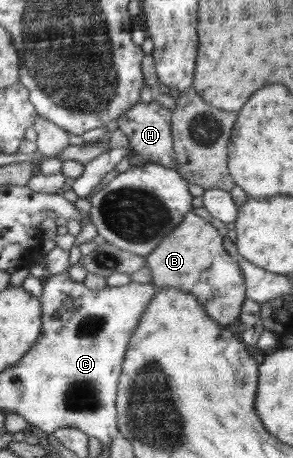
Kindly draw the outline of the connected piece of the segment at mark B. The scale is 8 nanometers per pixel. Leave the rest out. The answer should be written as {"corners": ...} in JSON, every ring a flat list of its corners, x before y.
{"corners":[[190,211,178,226,171,231,172,235,167,235,159,246,146,257,146,266,152,272,151,283,156,287,180,287,182,291,192,291,194,295,200,295,200,299,204,299,204,307,207,308,207,313,216,322,220,322,222,326,232,325,238,315,241,315,240,309,243,309,244,304,244,277,242,271,238,267,238,263,226,253,224,245,222,245,222,237,216,233,216,227]]}

